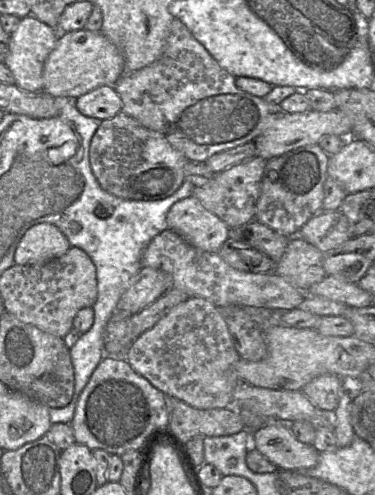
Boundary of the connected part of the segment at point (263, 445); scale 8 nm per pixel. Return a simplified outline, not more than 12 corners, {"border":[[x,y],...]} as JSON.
{"border":[[288,424],[253,431],[255,448],[278,470],[304,472],[319,452]]}

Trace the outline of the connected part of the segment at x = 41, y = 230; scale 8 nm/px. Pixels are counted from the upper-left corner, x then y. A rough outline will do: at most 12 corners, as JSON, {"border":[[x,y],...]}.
{"border":[[41,223],[21,238],[14,264],[44,263],[71,245],[54,225]]}

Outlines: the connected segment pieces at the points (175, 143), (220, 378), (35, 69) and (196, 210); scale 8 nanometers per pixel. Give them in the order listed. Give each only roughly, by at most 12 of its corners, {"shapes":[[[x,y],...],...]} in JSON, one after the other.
{"shapes":[[[173,18],[114,85],[193,162],[253,142],[279,106],[235,85]],[[190,297],[124,358],[197,409],[226,408],[240,356],[219,308]],[[32,15],[3,62],[18,88],[43,91],[44,63],[65,33]],[[193,196],[167,225],[193,246],[218,252],[230,228]]]}

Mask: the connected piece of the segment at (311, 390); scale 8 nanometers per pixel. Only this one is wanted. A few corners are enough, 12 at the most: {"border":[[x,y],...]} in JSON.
{"border":[[323,374],[307,383],[301,391],[316,407],[333,413],[344,389],[334,374]]}

